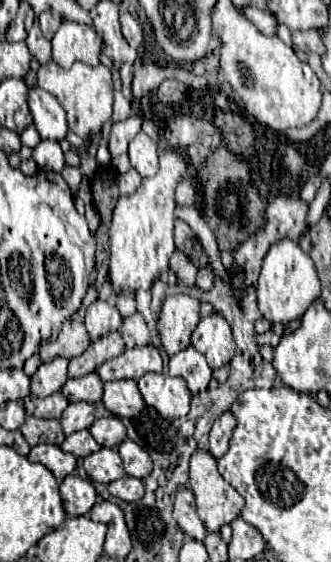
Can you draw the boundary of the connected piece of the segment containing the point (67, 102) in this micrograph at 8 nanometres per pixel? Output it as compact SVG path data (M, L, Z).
M48 62L38 70L38 86L58 98L58 102L66 110L68 128L80 138L88 138L90 132L100 132L104 122L112 118L114 84L112 84L110 68L106 68L104 64L90 66L76 62L70 70L64 70L56 62Z

